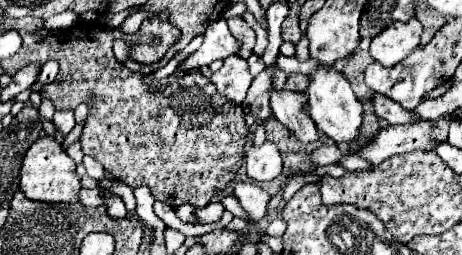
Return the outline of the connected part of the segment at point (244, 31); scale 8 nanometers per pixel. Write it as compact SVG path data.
M240 16L228 18L228 28L230 28L232 36L240 42L240 52L238 52L238 56L242 56L242 58L248 60L250 54L252 54L252 48L254 48L254 40L256 40L254 30L252 30Z

